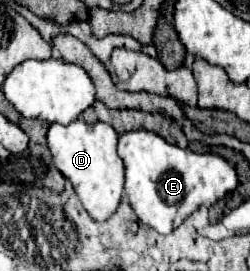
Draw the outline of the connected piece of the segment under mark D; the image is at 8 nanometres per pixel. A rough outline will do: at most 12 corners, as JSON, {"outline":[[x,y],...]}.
{"outline":[[53,123],[47,143],[85,211],[107,221],[123,197],[119,135]]}

